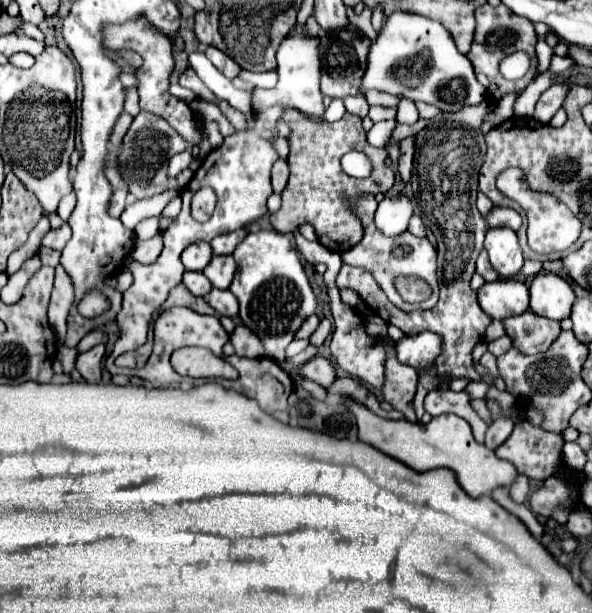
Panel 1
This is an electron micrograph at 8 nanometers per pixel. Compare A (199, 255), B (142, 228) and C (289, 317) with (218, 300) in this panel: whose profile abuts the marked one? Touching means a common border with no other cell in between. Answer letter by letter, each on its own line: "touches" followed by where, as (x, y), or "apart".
A: apart
B: apart
C: touches (236, 298)

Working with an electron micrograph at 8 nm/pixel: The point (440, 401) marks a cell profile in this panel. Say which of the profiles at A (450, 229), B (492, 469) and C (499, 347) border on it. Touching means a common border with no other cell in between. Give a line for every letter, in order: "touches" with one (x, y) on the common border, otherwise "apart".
A: touches (426, 395)
B: touches (466, 420)
C: apart

